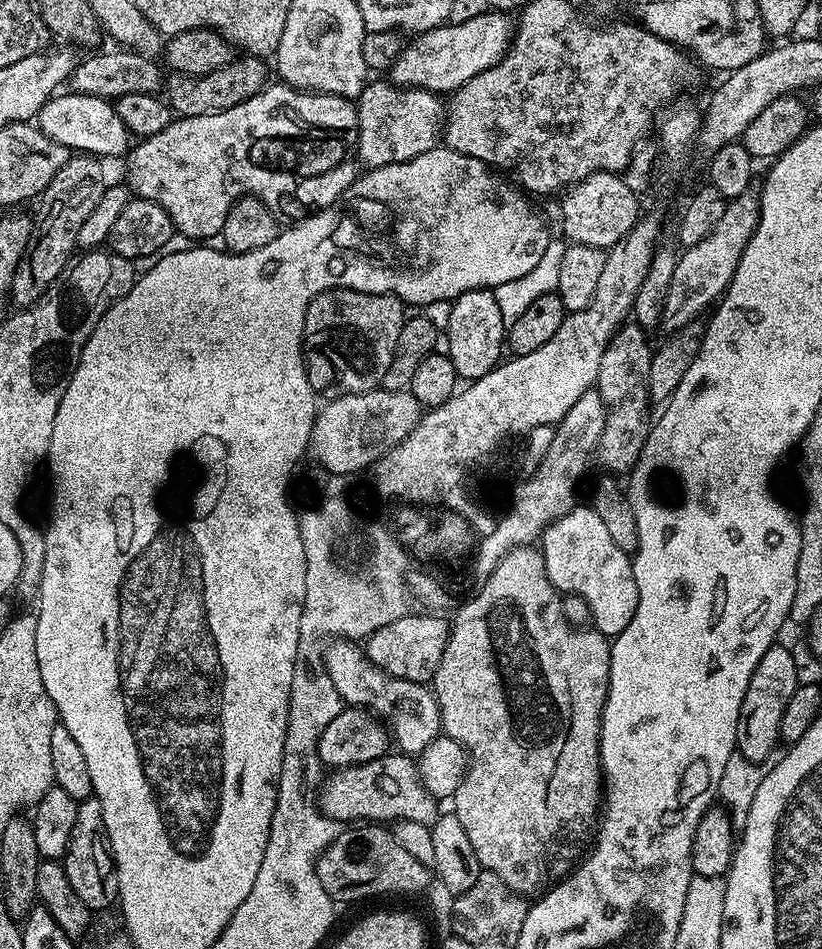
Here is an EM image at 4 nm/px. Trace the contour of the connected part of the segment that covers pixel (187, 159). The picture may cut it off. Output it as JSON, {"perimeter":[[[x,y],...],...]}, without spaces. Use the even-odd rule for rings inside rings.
{"perimeter":[[[272,82],[258,94],[254,94],[254,98],[246,98],[246,102],[238,102],[238,106],[230,106],[230,110],[222,110],[218,114],[206,114],[205,116],[181,116],[173,119],[172,124],[166,126],[166,130],[158,130],[158,134],[141,139],[137,143],[140,145],[137,148],[135,145],[126,156],[126,161],[128,160],[126,184],[137,197],[157,203],[168,212],[177,233],[188,236],[193,242],[206,242],[212,235],[222,232],[227,212],[241,196],[253,196],[260,199],[271,212],[280,218],[284,218],[284,216],[303,218],[336,203],[352,187],[352,183],[358,177],[356,143],[359,129],[356,104],[349,97],[335,96],[325,92],[303,92],[301,88],[292,88],[283,82]]]}

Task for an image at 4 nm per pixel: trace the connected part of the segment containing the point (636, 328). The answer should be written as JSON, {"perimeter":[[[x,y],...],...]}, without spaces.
{"perimeter":[[[626,322],[610,338],[606,346],[606,354],[602,354],[602,366],[598,370],[598,378],[595,387],[604,399],[606,406],[606,426],[602,430],[600,445],[596,447],[595,459],[600,460],[600,464],[612,474],[631,473],[640,460],[640,455],[644,449],[644,443],[648,440],[650,431],[650,416],[648,420],[648,404],[650,397],[648,394],[648,379],[650,378],[650,362],[654,351],[653,345],[648,345],[649,333],[635,322]]]}

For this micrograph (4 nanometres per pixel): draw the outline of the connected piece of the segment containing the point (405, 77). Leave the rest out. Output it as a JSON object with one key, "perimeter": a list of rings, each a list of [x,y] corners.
{"perimeter":[[[489,10],[478,14],[478,18],[470,18],[470,22],[445,22],[439,28],[413,35],[391,66],[391,83],[401,88],[425,88],[437,94],[457,92],[470,78],[490,70],[507,54],[513,31],[511,15]]]}

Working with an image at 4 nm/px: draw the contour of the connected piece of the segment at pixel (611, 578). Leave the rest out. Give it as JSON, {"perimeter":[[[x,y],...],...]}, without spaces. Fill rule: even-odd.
{"perimeter":[[[590,506],[573,507],[572,511],[558,518],[544,529],[542,551],[546,562],[546,574],[557,592],[577,592],[592,611],[592,624],[603,636],[614,638],[630,626],[634,610],[638,606],[638,586],[634,586],[634,574],[629,553],[614,546],[610,530],[598,518]]]}

